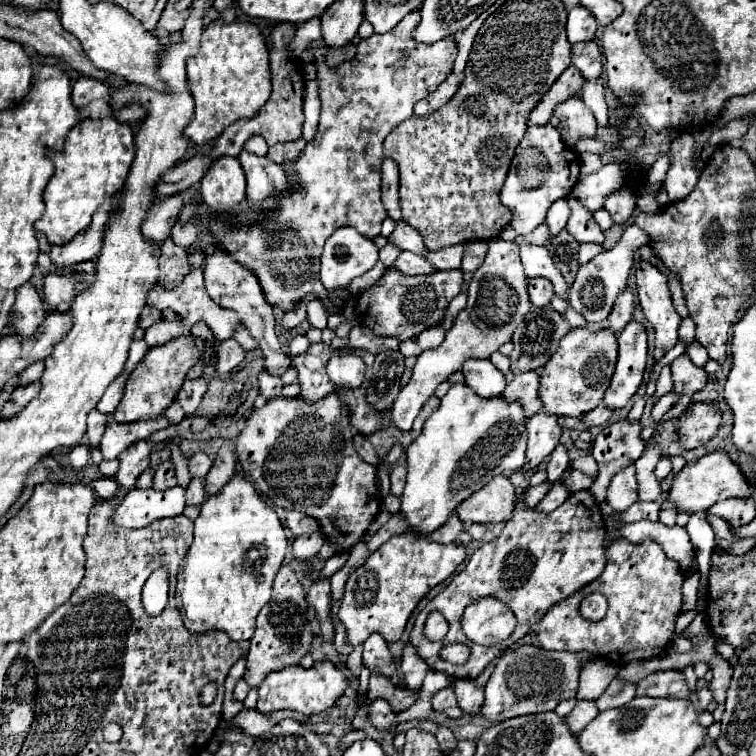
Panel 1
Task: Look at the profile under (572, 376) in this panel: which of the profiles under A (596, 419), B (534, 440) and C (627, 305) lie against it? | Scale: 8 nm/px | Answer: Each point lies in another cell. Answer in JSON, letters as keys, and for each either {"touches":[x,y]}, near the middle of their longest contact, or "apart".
{"A":{"touches":[591,410]},"B":{"touches":[551,414]},"C":{"touches":[612,331]}}

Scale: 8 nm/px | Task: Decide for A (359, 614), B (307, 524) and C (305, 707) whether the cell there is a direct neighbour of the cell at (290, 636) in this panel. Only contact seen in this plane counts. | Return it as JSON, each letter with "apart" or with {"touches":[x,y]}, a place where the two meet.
{"A":"apart","B":"apart","C":{"touches":[275,670]}}

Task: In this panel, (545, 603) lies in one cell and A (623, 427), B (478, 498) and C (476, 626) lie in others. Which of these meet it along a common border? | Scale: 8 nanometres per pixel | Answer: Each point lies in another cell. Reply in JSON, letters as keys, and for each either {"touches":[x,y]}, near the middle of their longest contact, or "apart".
{"A":{"touches":[593,497]},"B":{"touches":[511,515]},"C":{"touches":[503,605]}}

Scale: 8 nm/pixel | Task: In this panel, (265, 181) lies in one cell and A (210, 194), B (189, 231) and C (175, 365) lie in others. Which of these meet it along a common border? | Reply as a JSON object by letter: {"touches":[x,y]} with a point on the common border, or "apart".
{"A":{"touches":[241,165]},"B":"apart","C":"apart"}

